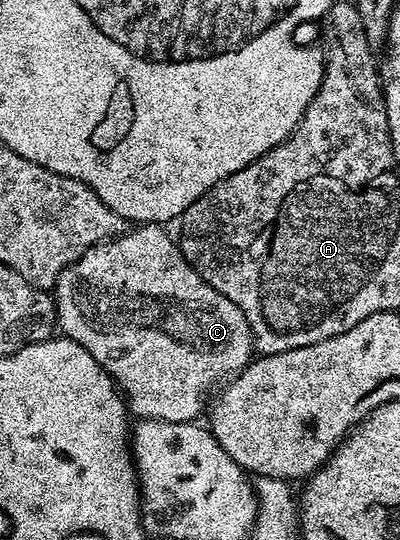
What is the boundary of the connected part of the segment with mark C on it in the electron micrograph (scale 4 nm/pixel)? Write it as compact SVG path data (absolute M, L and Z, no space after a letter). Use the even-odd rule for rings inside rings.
M137 224L126 229L125 233L117 235L116 238L110 238L97 246L92 246L87 252L83 252L83 256L79 256L79 260L69 265L57 281L55 287L56 325L64 337L87 348L87 352L91 352L93 359L111 375L114 386L123 395L129 407L130 415L138 419L191 422L200 419L200 414L202 417L207 406L207 399L210 397L209 389L213 385L216 387L222 380L228 379L237 371L242 370L244 366L249 365L254 357L255 347L253 333L247 324L245 313L235 304L231 304L231 300L222 298L219 292L215 292L215 288L211 288L211 284L202 280L199 272L195 272L187 259L182 256L180 245L175 241L174 235L172 238L165 230L168 229L161 224Z

